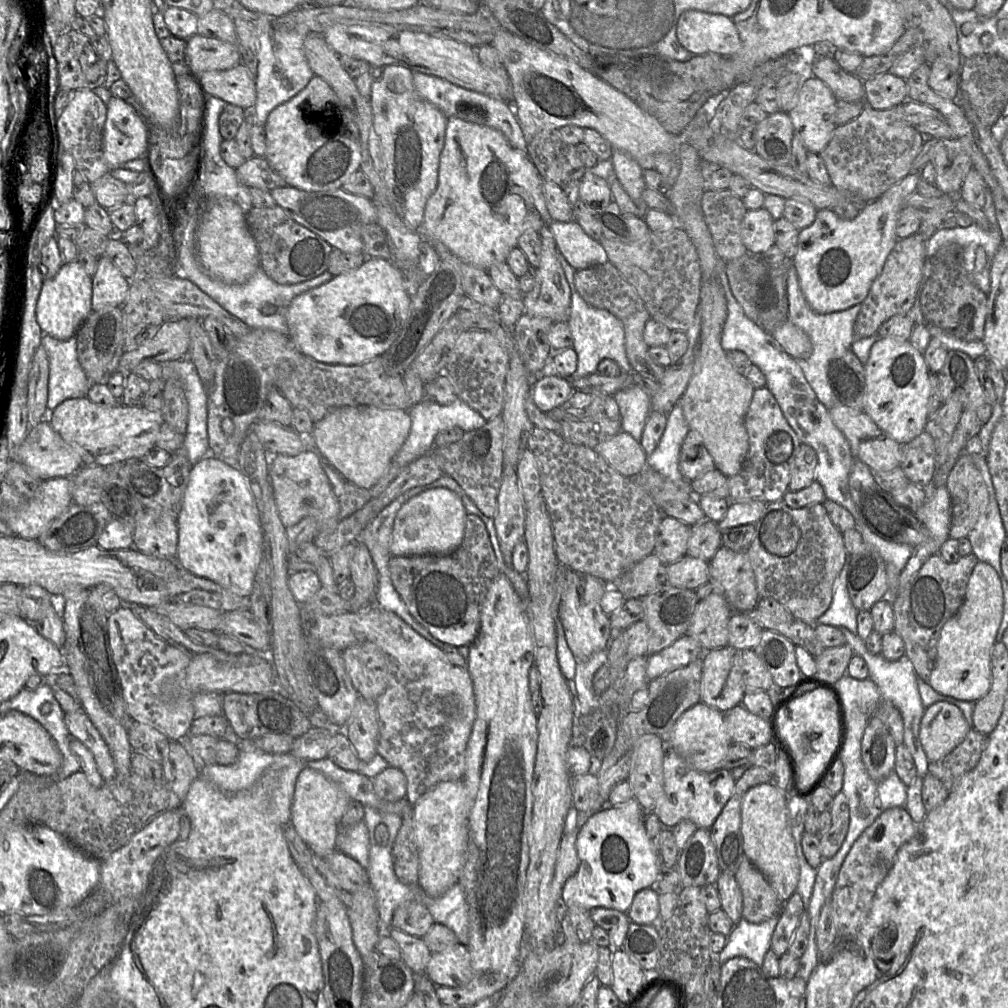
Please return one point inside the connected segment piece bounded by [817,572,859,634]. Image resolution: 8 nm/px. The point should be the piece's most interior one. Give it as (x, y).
(842, 613)

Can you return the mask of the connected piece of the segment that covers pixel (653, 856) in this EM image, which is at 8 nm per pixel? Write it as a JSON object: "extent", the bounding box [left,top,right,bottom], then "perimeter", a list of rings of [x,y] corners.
{"extent":[562,797,660,913],"perimeter":[[[633,797],[615,807],[602,807],[579,829],[576,841],[579,867],[566,881],[562,892],[568,908],[589,912],[596,907],[605,907],[627,913],[637,892],[655,884],[660,871],[660,858],[646,833],[644,815],[645,811]]]}

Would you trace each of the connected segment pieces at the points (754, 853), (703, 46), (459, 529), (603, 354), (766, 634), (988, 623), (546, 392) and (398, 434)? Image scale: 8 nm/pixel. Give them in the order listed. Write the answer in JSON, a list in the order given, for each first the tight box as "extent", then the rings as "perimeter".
[{"extent":[741,783,800,903],"perimeter":[[[763,783],[751,787],[741,802],[741,833],[746,858],[766,877],[784,903],[795,892],[800,877],[796,844],[791,833],[787,811],[789,796],[774,783]]]},{"extent":[676,10,740,56],"perimeter":[[[687,10],[681,14],[676,31],[679,43],[694,55],[714,53],[731,56],[740,48],[740,37],[732,18],[699,10]]]},{"extent":[390,488,467,555],"perimeter":[[[431,488],[411,497],[395,516],[390,542],[391,555],[451,554],[462,543],[467,515],[459,496],[447,488]]]},{"extent":[558,251,632,377],"perimeter":[[[559,251],[558,260],[571,290],[571,303],[567,323],[573,338],[572,349],[576,352],[578,358],[577,370],[574,376],[583,377],[595,374],[598,364],[604,359],[615,361],[621,370],[620,375],[630,373],[630,364],[632,361],[626,355],[622,322],[609,311],[589,305],[580,296],[575,287],[574,274],[576,270],[566,261]]]},{"extent":[754,630,808,688],"perimeter":[[[763,630],[760,642],[754,649],[778,687],[795,688],[808,676],[803,676],[797,665],[795,648],[783,635]]]},{"extent":[926,561,1004,702],"perimeter":[[[979,561],[969,578],[965,600],[958,612],[943,626],[937,643],[936,658],[926,681],[942,695],[976,702],[989,691],[992,680],[990,651],[1003,618],[1004,596],[1000,577],[991,565]]]},{"extent":[532,373,574,413],"perimeter":[[[543,373],[532,389],[532,399],[540,411],[548,413],[564,404],[574,390],[568,379]]]},{"extent":[312,406,411,488],"perimeter":[[[343,406],[314,423],[312,442],[329,464],[348,482],[371,488],[381,478],[405,442],[411,427],[409,411],[393,407]]]}]

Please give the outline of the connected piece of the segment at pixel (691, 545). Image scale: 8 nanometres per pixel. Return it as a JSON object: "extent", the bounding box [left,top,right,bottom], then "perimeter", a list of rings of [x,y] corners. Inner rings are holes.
{"extent":[687,519,722,562],"perimeter":[[[709,519],[689,527],[687,555],[709,562],[722,546],[720,529]]]}

